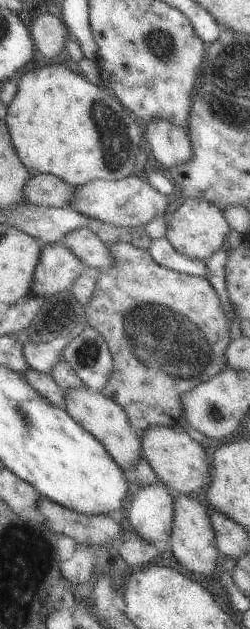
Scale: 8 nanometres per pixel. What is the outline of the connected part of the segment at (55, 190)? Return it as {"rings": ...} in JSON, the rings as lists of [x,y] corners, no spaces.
{"rings":[[[35,172],[35,175],[25,183],[23,195],[29,204],[46,208],[67,208],[75,195],[75,189],[77,187],[65,183],[55,175]]]}

